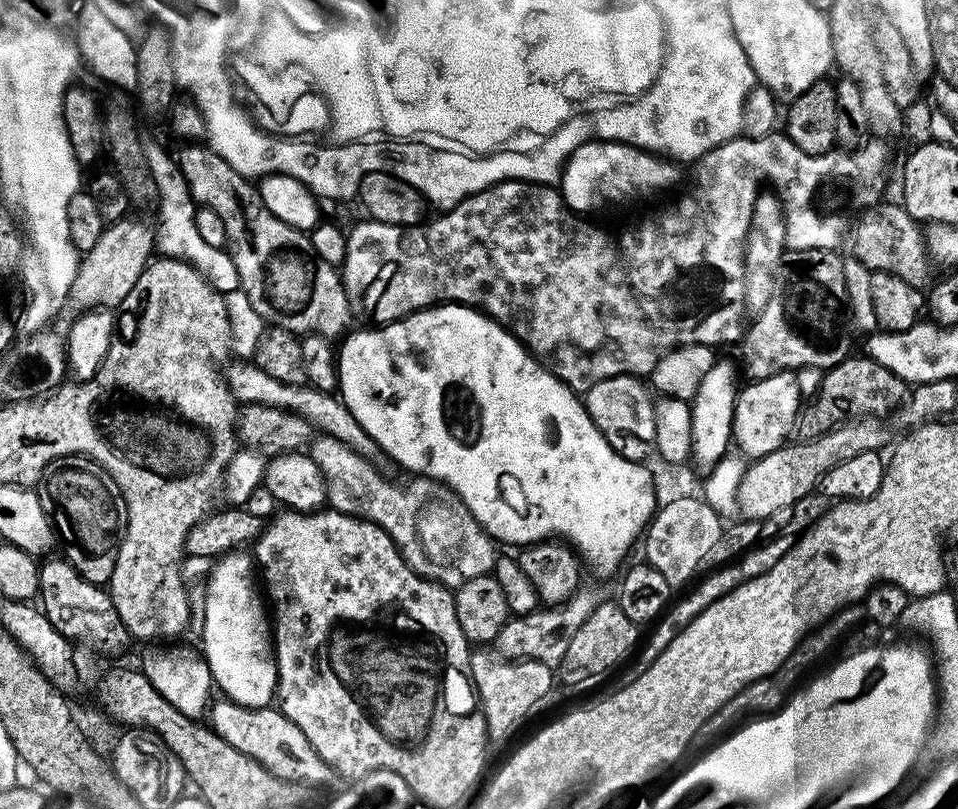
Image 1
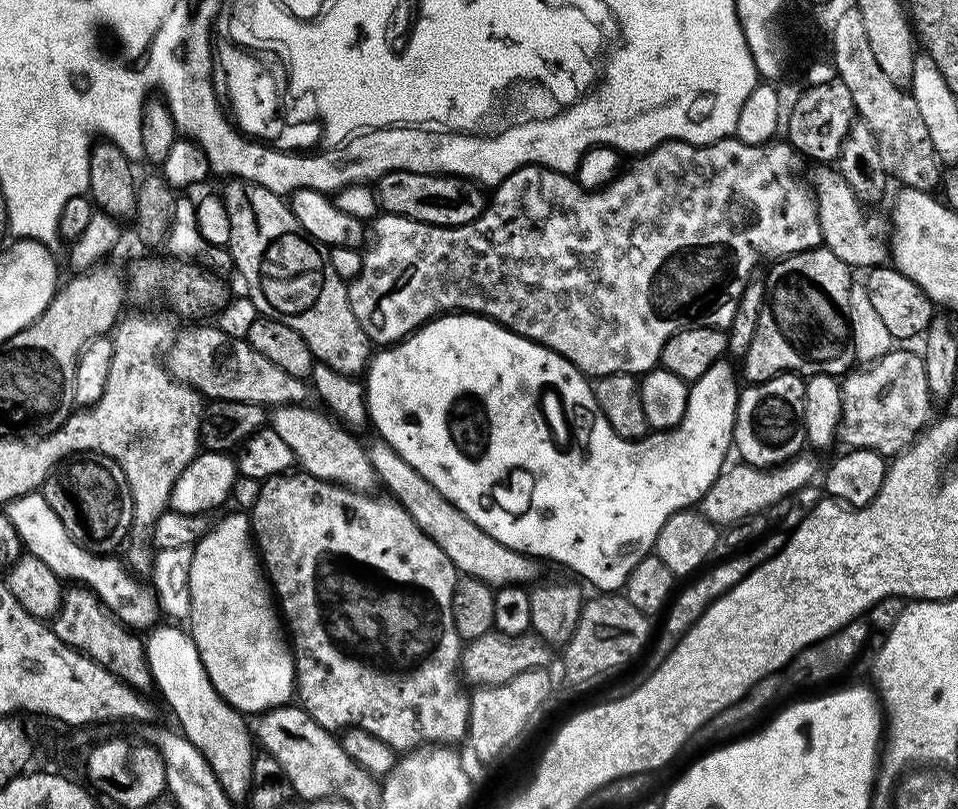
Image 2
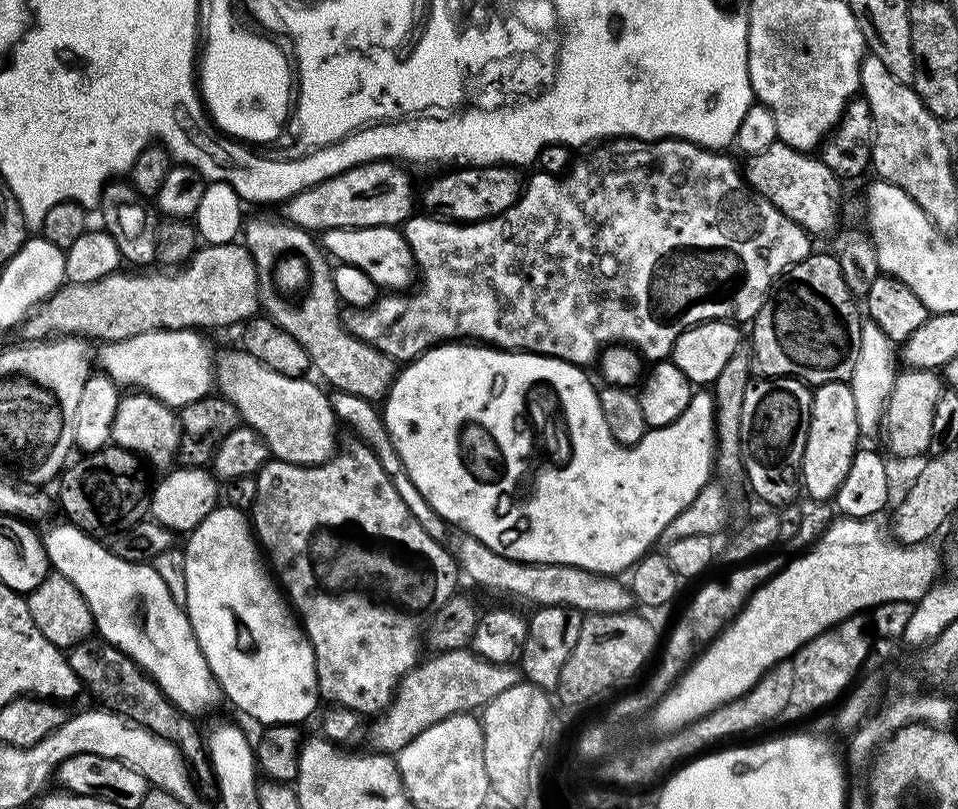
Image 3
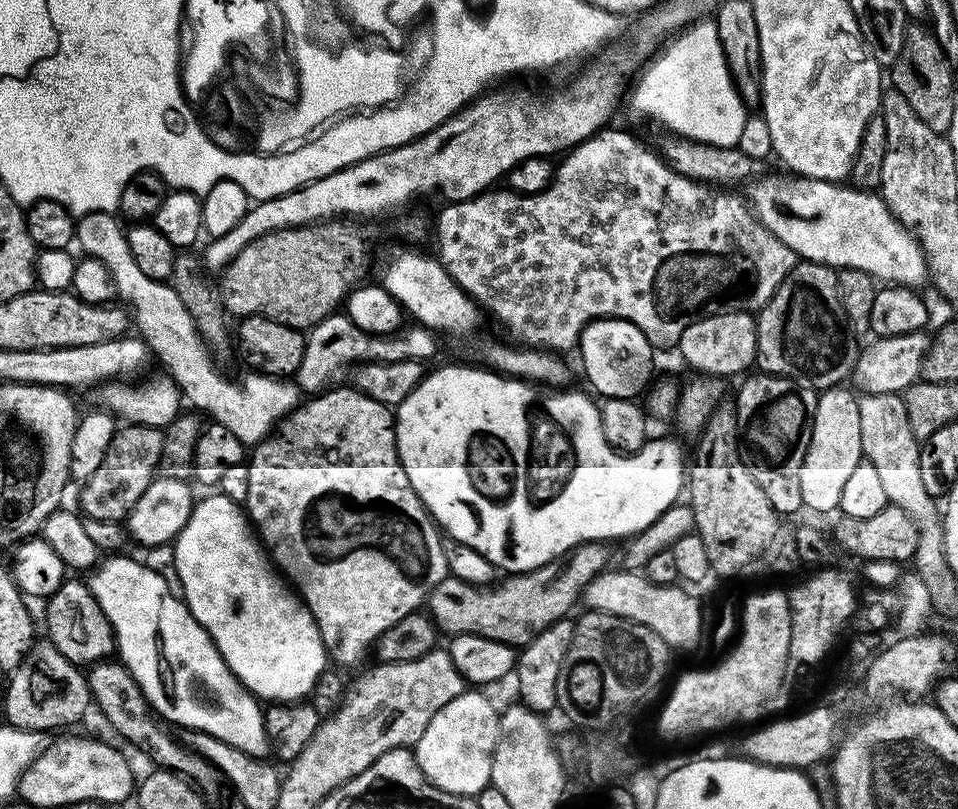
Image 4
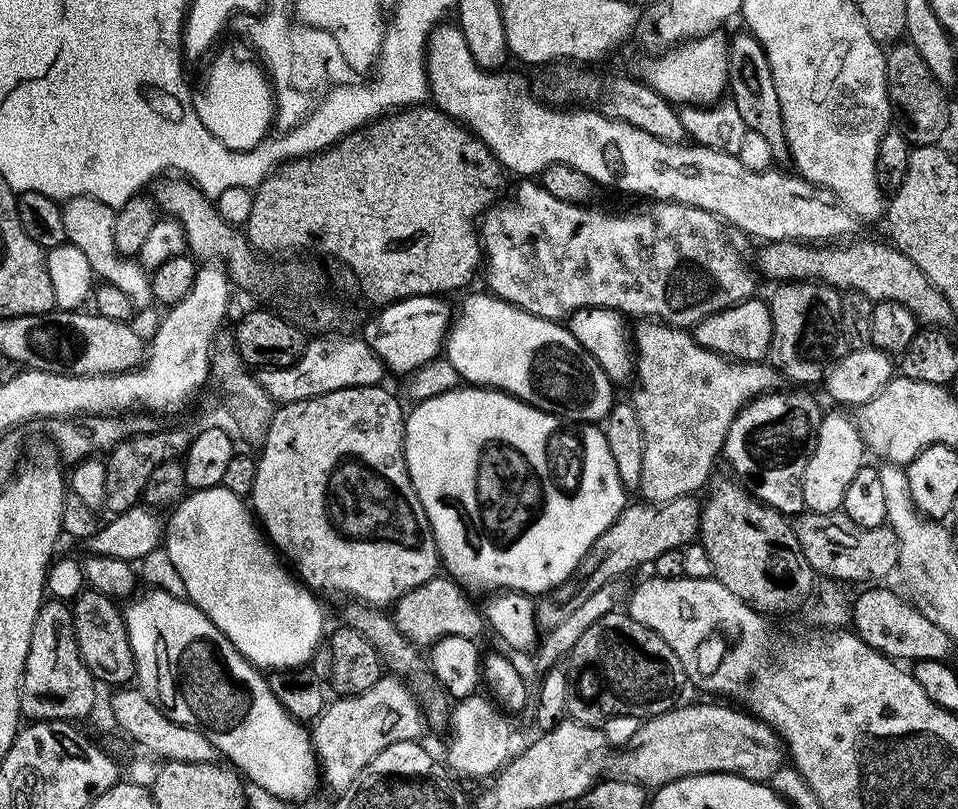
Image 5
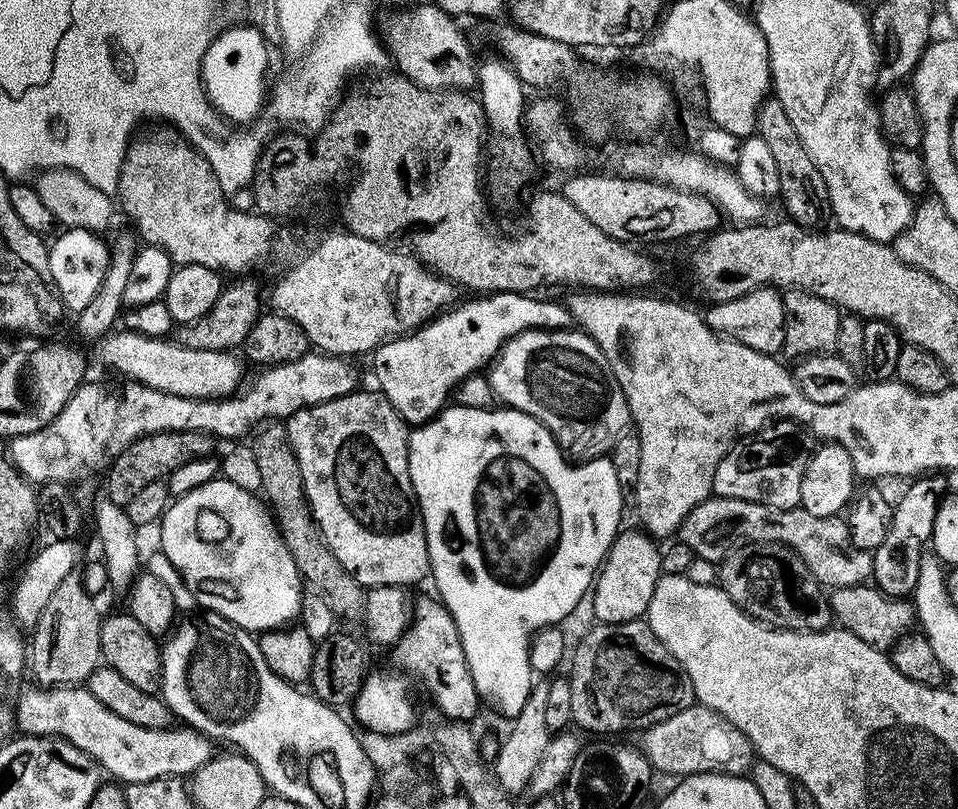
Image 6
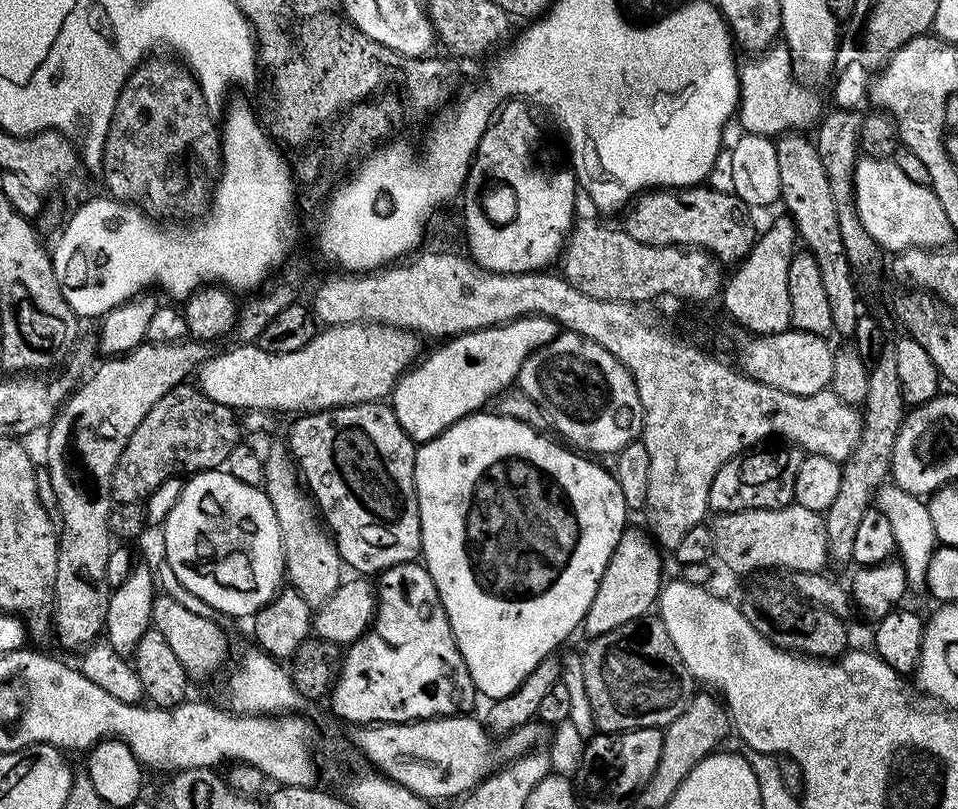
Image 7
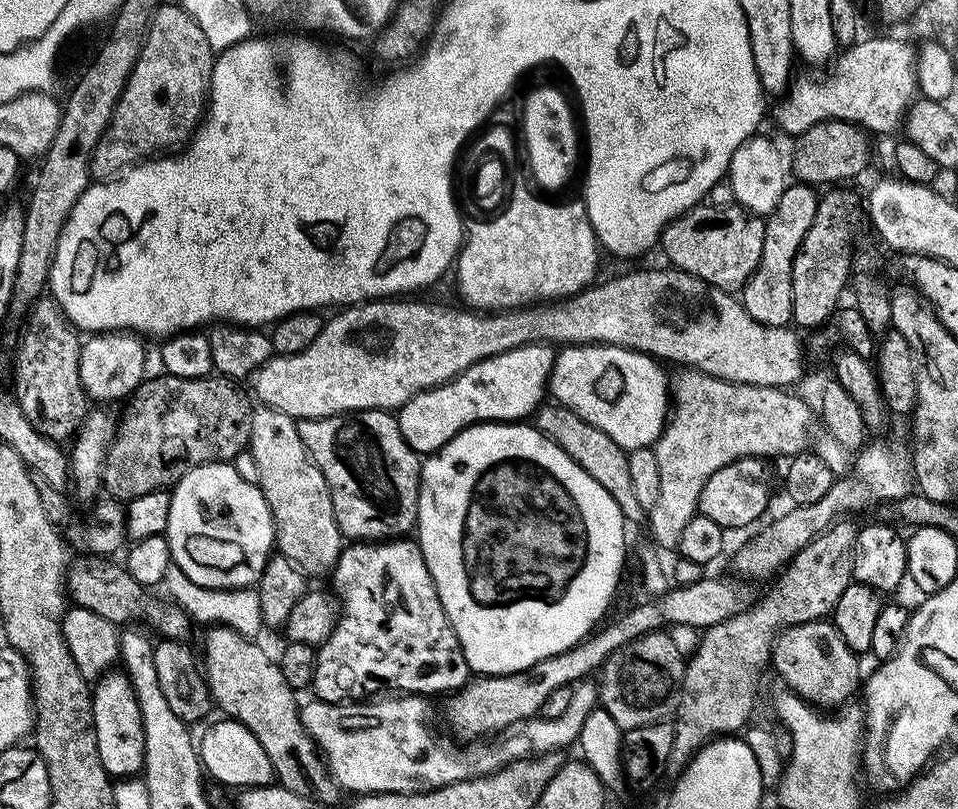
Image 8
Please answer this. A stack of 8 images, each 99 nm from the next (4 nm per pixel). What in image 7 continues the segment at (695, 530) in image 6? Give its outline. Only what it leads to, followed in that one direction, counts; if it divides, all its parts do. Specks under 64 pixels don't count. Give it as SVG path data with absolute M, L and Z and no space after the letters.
M795 502L787 504L785 508L759 508L758 510L742 510L741 512L722 512L715 517L716 521L711 521L710 527L712 530L712 546L714 549L715 559L721 560L726 567L732 572L756 572L759 568L788 568L789 573L793 572L818 572L825 566L824 563L829 563L828 555L828 538L827 526L825 524L825 517L821 513L814 510L806 510L806 506L797 504Z

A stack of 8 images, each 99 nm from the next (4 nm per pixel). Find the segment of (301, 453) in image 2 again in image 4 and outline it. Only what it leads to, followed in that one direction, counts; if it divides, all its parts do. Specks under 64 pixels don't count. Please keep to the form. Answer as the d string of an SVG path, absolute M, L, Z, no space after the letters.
M91 212L81 216L76 220L75 243L80 244L85 257L102 262L102 266L110 270L117 297L121 301L124 299L123 303L130 309L139 338L147 344L153 357L160 356L161 362L169 368L165 369L179 386L181 395L193 409L203 415L208 414L213 423L230 430L246 446L255 446L267 439L280 421L299 407L302 398L300 389L291 381L263 374L248 376L242 384L224 377L216 369L213 353L200 337L196 320L189 314L176 289L171 283L149 278L138 266L130 250L125 225L119 222L110 212Z

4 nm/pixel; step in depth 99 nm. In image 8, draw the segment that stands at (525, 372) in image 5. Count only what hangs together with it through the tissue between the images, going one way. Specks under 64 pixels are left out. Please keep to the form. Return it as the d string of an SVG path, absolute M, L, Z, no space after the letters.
M573 344L564 346L555 353L552 361L552 375L548 378L550 396L555 403L563 404L578 418L606 430L618 446L625 450L651 448L664 431L670 416L670 380L664 373L665 365L646 352L635 352L629 348L620 348L616 344Z

